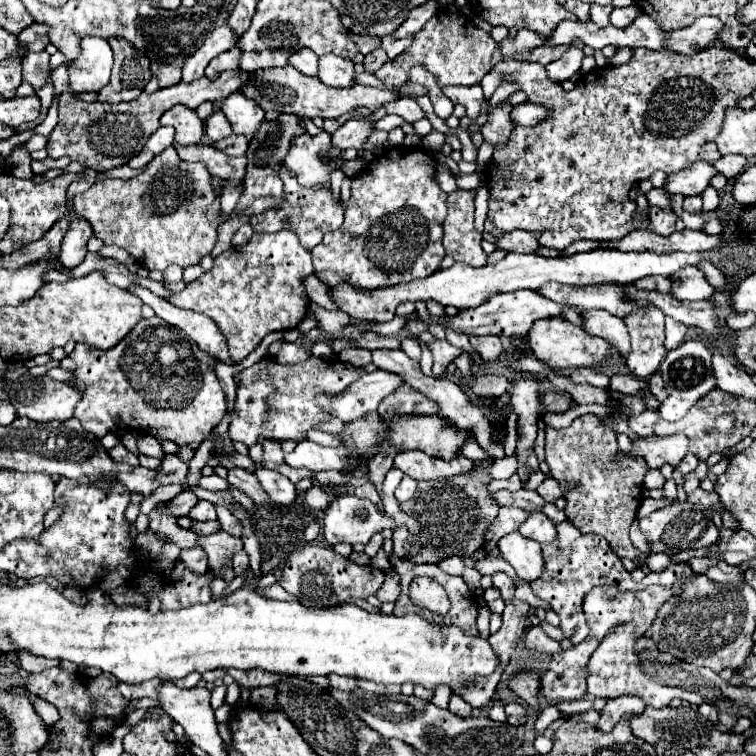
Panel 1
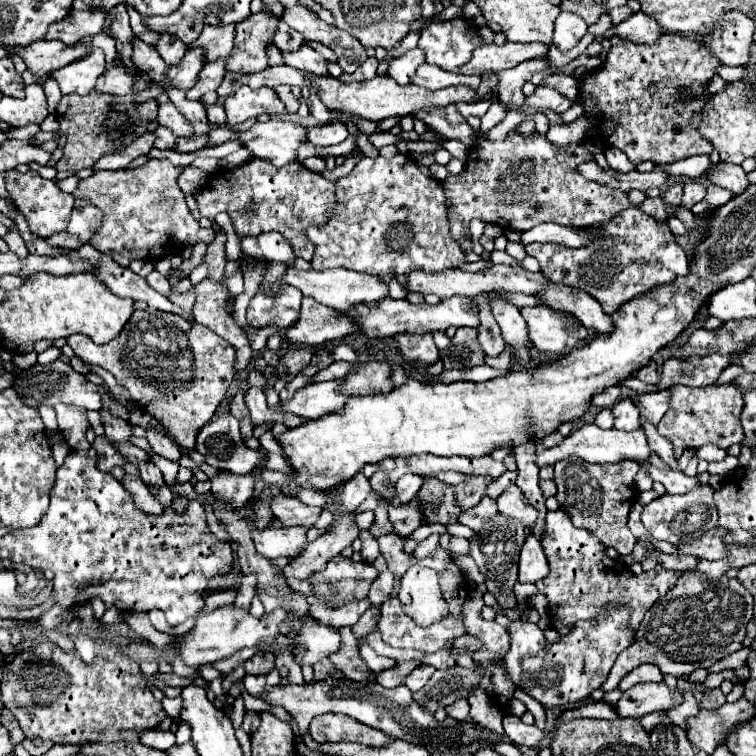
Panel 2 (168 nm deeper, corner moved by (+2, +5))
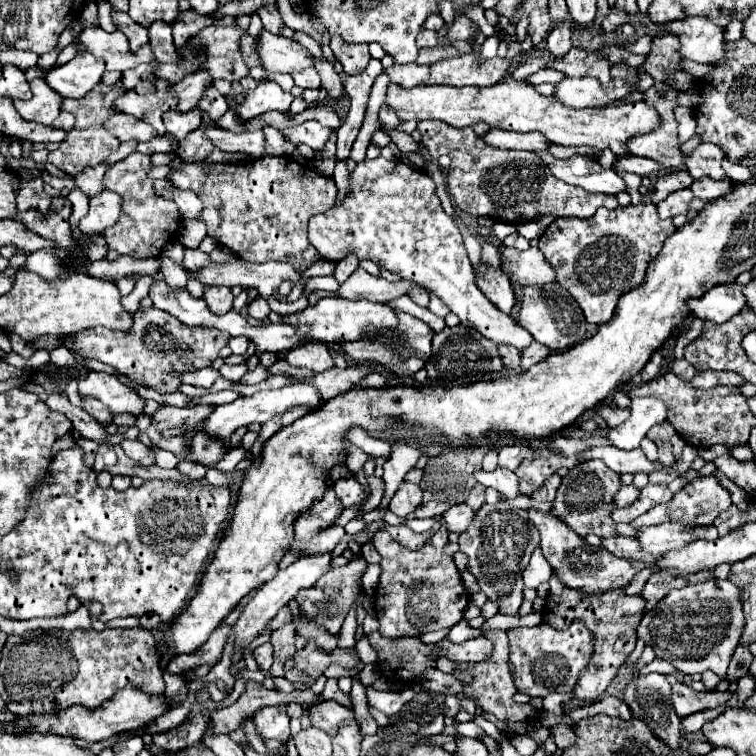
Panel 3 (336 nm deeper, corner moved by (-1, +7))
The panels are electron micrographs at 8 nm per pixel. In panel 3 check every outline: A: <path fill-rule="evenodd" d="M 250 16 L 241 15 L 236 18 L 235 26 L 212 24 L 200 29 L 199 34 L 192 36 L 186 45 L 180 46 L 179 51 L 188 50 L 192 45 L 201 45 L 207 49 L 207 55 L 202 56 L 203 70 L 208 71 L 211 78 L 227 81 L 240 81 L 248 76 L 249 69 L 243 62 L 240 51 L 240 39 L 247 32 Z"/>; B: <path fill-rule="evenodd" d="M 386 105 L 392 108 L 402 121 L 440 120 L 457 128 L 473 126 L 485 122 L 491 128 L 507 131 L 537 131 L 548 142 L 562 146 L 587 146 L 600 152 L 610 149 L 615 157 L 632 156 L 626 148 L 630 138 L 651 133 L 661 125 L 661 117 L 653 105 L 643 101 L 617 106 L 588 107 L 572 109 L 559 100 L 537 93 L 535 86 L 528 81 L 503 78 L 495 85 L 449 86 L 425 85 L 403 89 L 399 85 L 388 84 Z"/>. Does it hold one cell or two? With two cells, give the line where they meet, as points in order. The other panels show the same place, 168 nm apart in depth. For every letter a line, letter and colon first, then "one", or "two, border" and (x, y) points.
A: one
B: one

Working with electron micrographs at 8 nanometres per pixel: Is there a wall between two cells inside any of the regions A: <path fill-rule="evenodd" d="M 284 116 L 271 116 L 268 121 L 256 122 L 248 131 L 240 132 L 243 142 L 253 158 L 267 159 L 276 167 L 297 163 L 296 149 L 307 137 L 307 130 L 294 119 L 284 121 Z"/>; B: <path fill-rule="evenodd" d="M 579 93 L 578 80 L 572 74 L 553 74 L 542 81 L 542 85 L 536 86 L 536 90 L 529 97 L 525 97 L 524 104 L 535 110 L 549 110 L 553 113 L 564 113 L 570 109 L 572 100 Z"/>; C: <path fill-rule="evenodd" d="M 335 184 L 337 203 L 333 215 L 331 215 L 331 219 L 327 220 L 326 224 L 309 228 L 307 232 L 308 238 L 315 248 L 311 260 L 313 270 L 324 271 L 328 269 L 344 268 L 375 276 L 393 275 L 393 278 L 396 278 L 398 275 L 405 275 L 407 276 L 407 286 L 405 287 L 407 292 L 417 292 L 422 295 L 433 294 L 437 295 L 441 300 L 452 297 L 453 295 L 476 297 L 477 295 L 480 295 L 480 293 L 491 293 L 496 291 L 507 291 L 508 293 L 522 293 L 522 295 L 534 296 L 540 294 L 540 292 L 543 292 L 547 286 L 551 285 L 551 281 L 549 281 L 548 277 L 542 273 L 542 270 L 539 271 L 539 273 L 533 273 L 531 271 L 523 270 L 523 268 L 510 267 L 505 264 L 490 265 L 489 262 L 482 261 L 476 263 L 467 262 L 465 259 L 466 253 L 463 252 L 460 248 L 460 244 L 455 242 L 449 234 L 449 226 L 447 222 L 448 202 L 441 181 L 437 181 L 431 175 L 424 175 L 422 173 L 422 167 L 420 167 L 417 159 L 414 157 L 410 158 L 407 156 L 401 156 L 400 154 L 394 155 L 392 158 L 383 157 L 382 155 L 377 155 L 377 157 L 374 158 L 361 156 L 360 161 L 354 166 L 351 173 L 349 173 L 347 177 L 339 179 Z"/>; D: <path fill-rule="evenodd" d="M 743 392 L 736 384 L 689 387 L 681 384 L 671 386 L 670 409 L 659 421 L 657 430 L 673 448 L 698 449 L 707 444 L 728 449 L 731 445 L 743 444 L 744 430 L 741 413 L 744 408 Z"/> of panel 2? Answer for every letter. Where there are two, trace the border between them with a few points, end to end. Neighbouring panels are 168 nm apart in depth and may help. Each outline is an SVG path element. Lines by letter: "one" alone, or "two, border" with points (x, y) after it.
A: one
B: two, border (542, 85), (556, 89), (571, 101)
C: two, border (489, 265), (476, 271), (466, 271), (459, 267), (440, 271), (416, 269), (407, 276)
D: one

